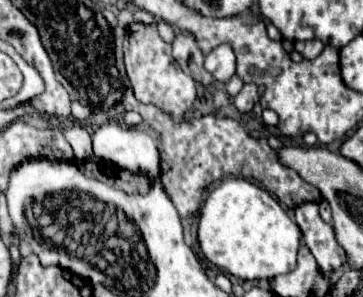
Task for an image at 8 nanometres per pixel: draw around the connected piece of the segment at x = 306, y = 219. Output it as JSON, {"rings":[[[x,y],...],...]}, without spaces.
{"rings":[[[296,214],[296,224],[302,230],[302,240],[314,254],[320,270],[332,274],[346,260],[342,246],[336,242],[334,230],[326,224],[320,214]]]}

